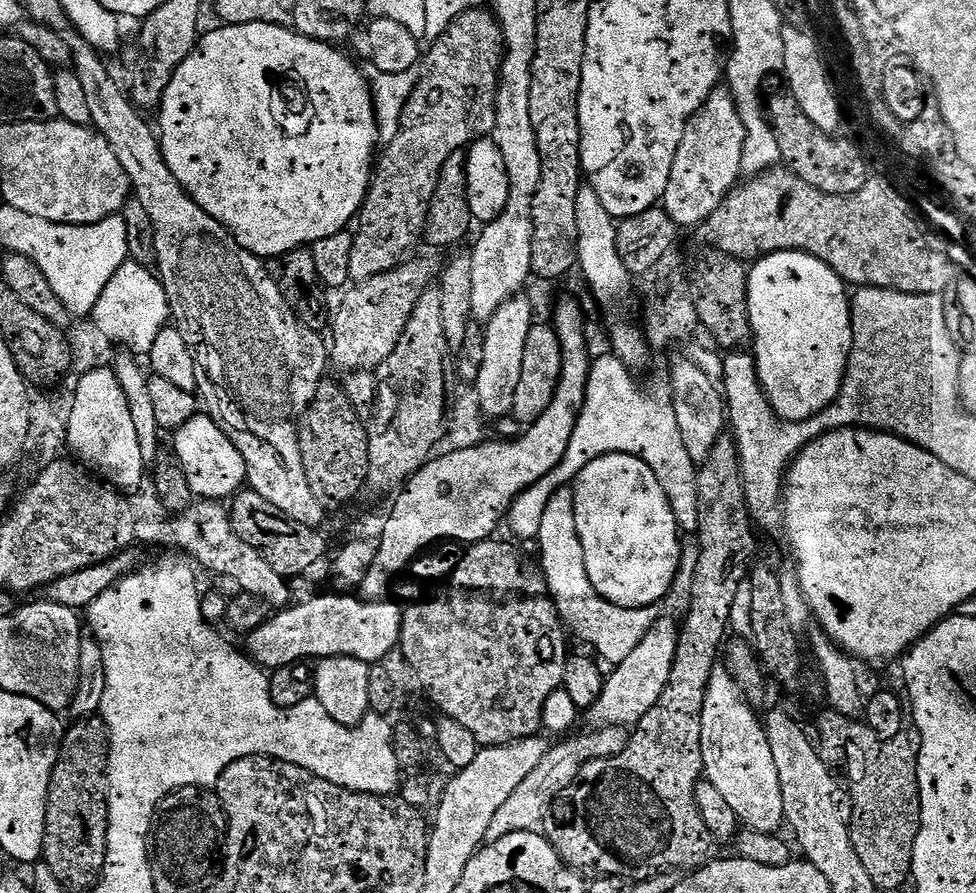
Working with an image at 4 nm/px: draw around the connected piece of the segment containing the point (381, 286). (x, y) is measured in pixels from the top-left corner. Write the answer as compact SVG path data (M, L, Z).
M409 258L386 274L361 280L341 295L345 296L337 308L335 305L330 320L330 364L333 369L341 368L344 374L367 372L379 368L390 354L394 354L394 346L398 346L418 298L434 280L431 262L416 259Z

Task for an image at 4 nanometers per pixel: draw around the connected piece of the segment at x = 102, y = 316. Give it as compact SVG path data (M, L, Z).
M131 258L110 278L92 315L92 321L114 344L125 345L131 355L140 358L153 348L155 339L169 325L170 319L171 304L159 277Z

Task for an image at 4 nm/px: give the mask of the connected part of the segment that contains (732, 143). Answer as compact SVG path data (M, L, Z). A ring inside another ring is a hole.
M718 86L702 102L702 106L688 119L682 142L678 142L678 154L674 154L674 166L670 170L670 182L666 182L662 207L676 223L677 229L695 229L704 224L722 206L722 202L742 176L742 146L746 140L742 118L726 86Z

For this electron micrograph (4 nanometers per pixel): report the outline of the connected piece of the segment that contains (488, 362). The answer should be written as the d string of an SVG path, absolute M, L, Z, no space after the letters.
M517 294L498 306L498 310L483 325L483 361L474 387L485 417L507 417L511 413L514 390L518 386L518 378L522 378L522 350L526 350L526 334L530 334L533 323L531 302L524 294Z

